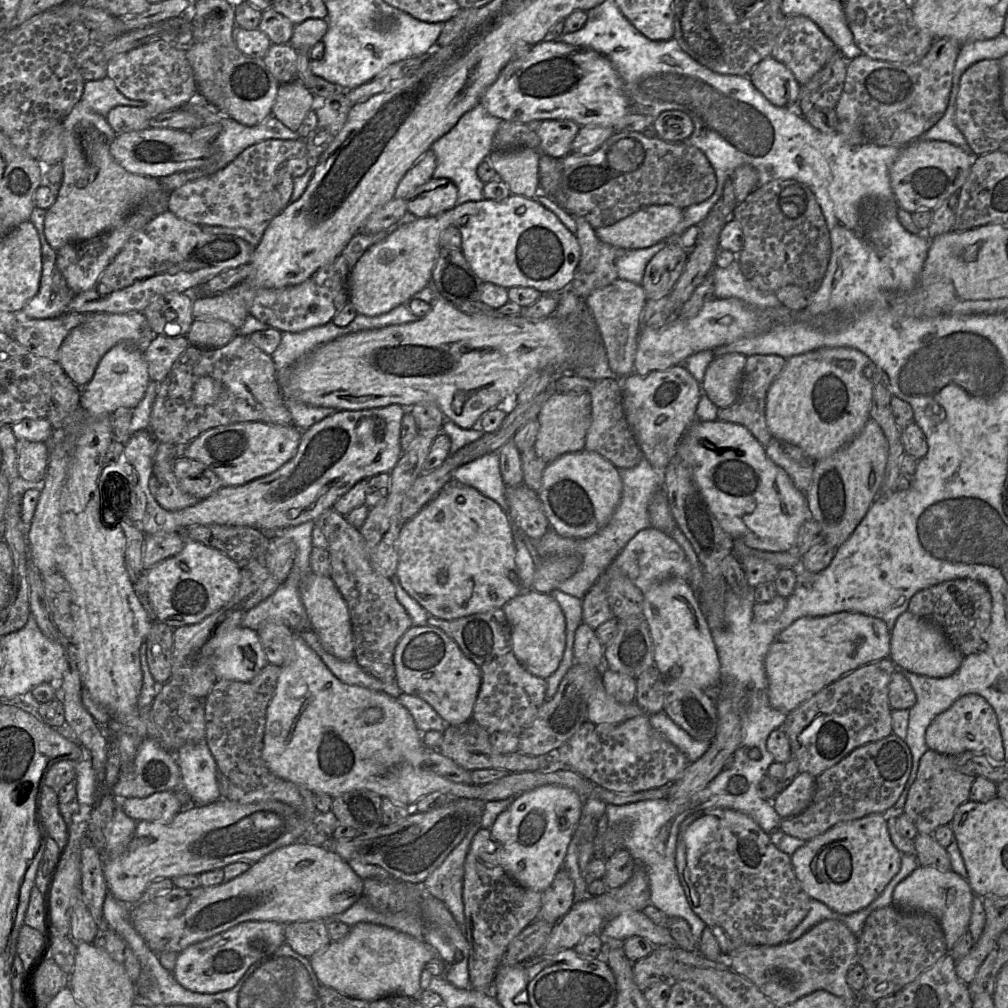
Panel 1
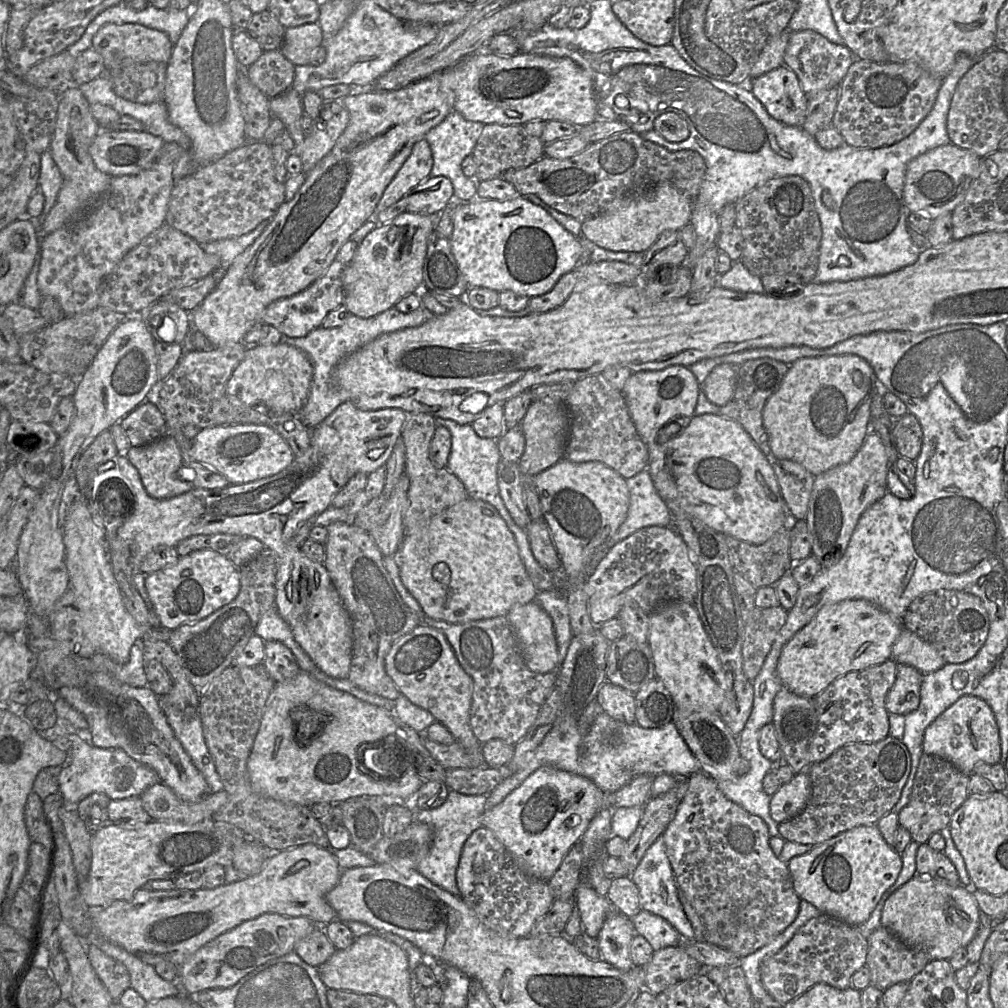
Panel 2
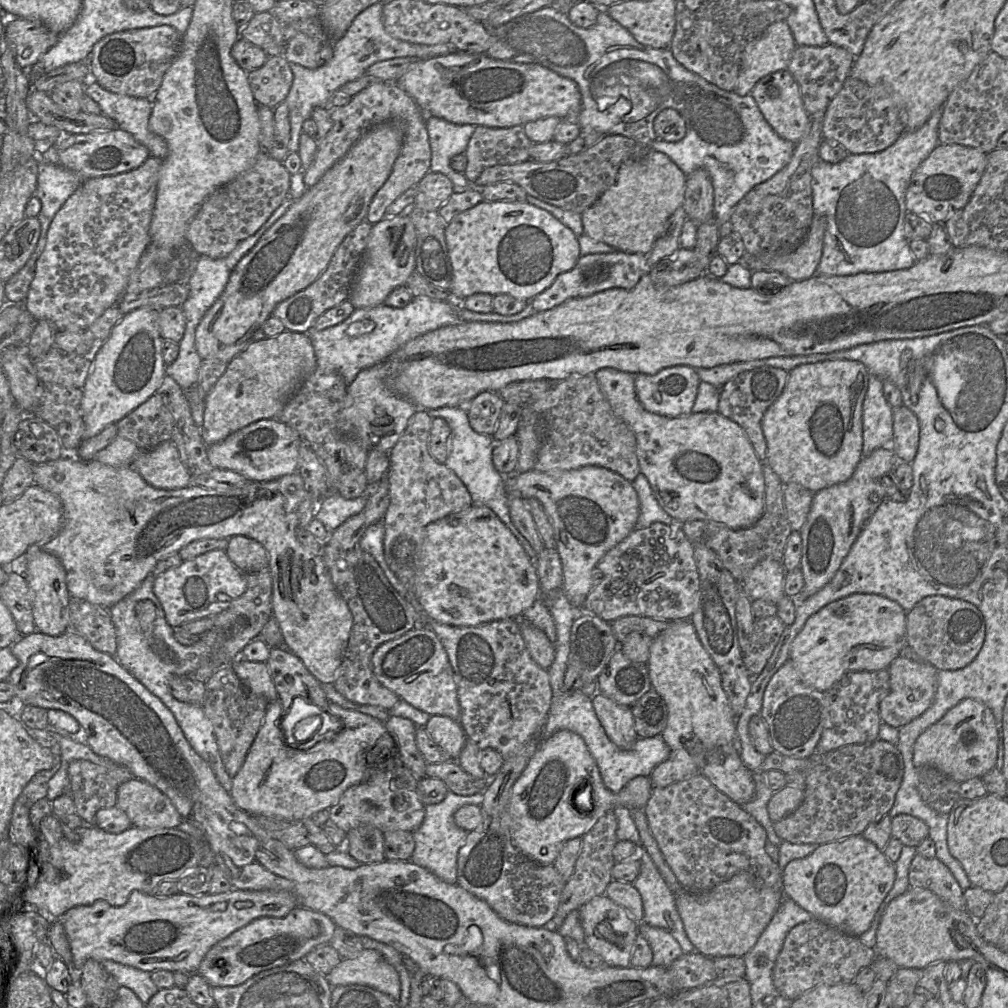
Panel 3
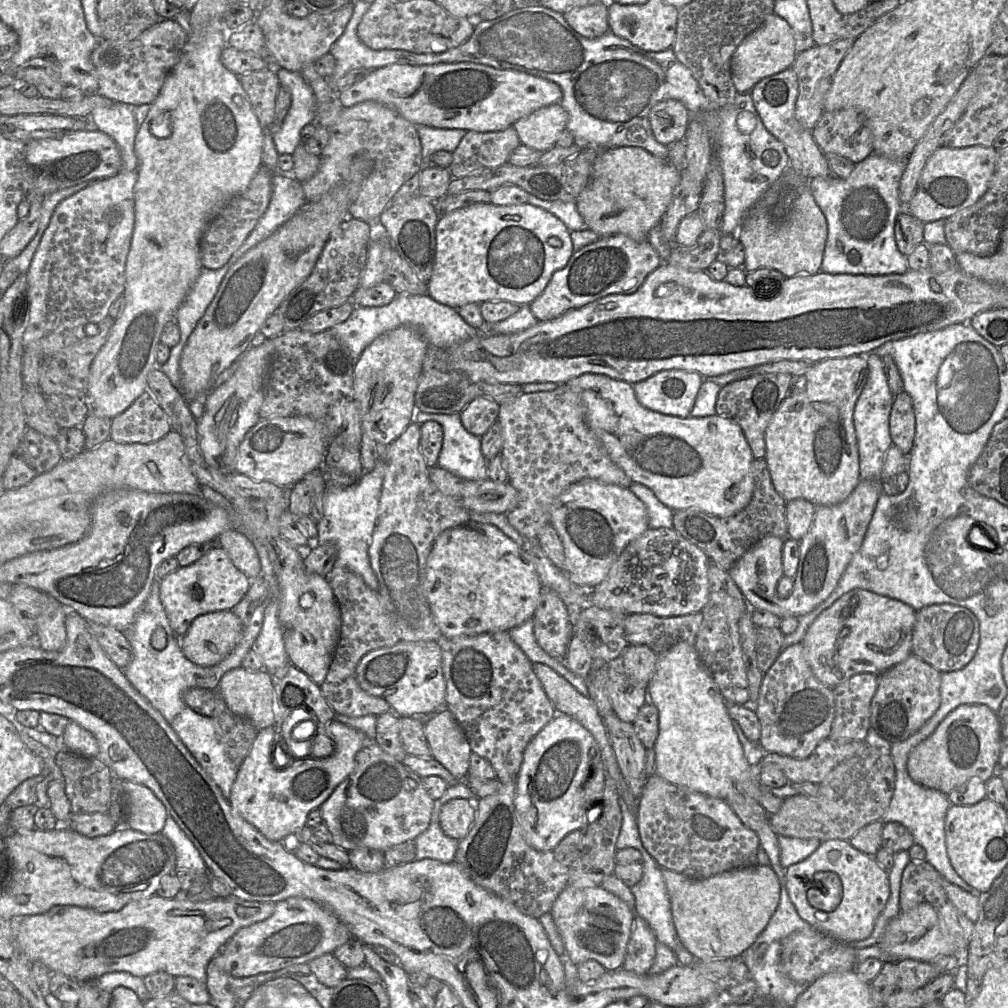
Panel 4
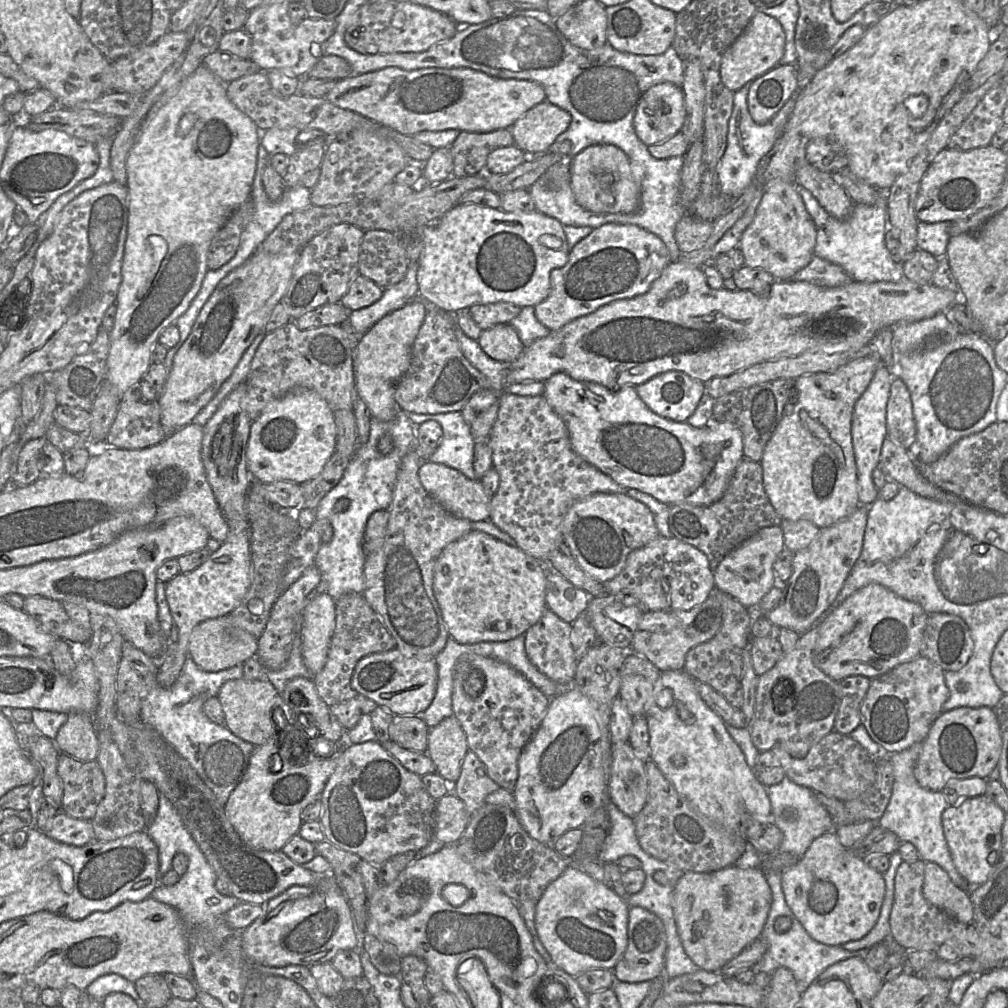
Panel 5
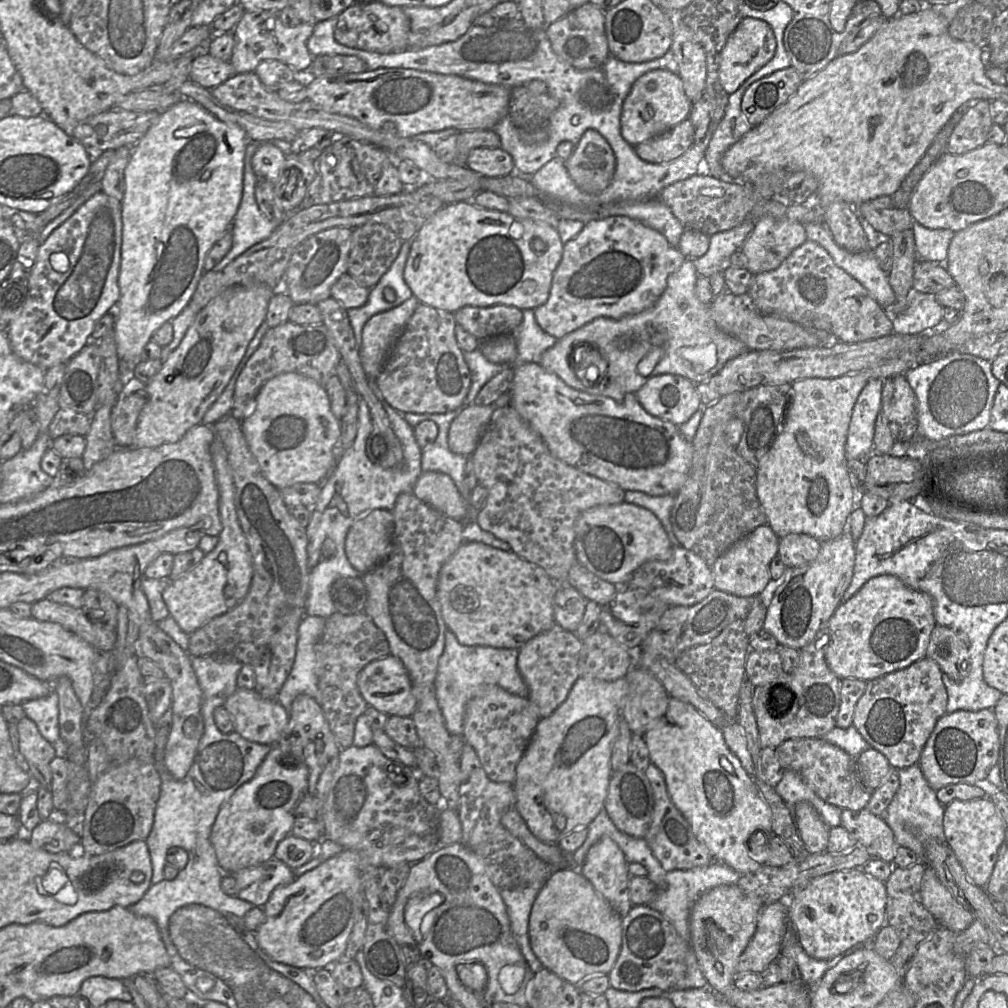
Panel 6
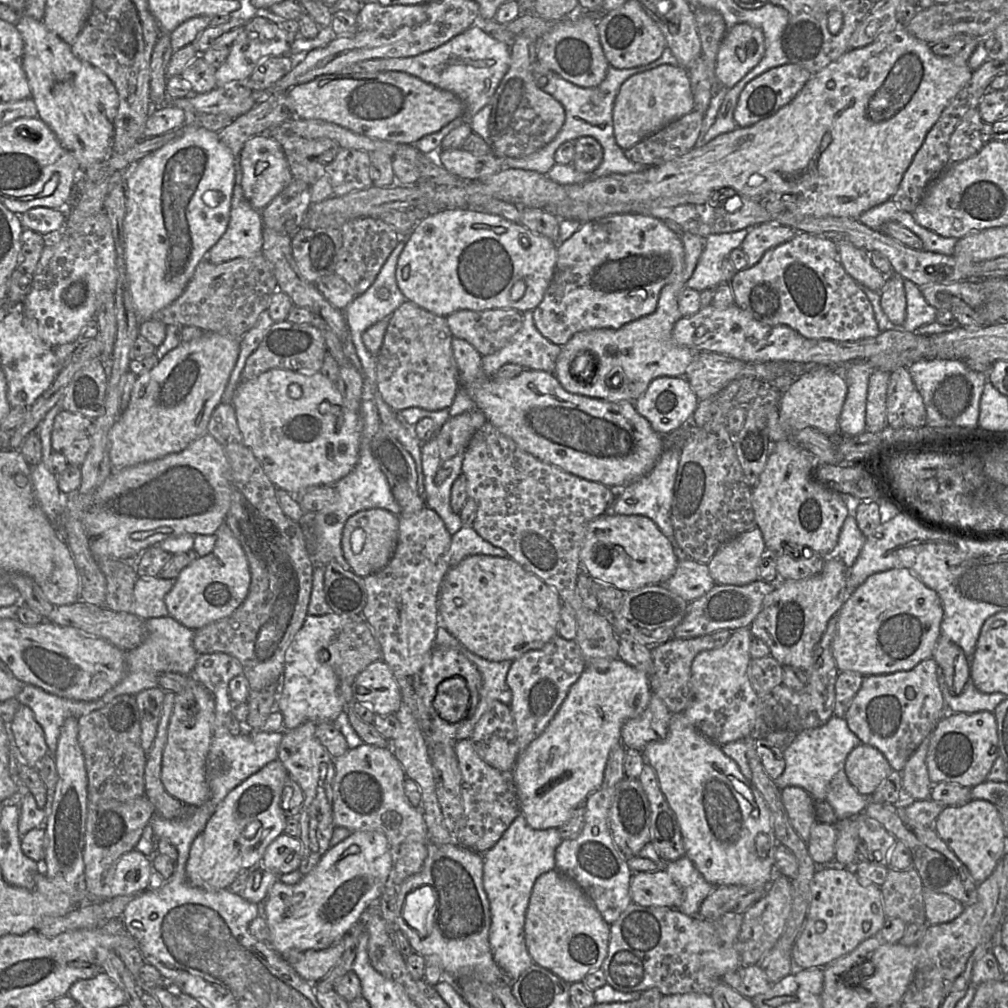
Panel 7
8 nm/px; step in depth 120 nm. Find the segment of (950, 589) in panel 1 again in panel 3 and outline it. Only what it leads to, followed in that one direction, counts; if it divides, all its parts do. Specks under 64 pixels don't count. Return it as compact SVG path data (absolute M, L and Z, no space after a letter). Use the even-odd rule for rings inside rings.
M933 595L923 598L906 615L907 645L916 658L937 670L966 667L978 655L985 639L985 621L980 610L960 599Z

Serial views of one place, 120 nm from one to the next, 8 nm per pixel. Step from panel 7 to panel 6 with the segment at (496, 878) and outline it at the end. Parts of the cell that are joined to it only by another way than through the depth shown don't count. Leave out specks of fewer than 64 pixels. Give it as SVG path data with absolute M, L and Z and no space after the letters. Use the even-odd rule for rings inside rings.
M531 881L524 888L500 890L509 916L512 935L533 973L543 968L543 965L530 947L529 918L533 903L545 883L546 881Z

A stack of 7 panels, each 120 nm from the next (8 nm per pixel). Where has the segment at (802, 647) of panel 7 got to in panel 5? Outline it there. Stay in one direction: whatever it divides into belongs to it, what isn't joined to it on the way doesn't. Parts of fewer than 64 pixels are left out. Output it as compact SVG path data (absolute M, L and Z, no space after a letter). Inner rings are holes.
M860 505L847 518L829 527L820 528L818 535L807 547L794 553L793 571L790 578L786 583L778 584L778 586L782 584L783 589L781 601L773 610L762 616L765 616L771 623L778 627L791 629L798 634L803 634L811 628L815 620L836 599L861 554L867 524L867 509L868 507Z

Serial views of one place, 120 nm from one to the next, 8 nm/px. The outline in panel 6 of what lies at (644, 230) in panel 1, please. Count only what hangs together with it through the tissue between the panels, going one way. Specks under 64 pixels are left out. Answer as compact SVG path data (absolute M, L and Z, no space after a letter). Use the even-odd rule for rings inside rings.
M588 129L565 165L569 176L581 191L596 194L610 184L616 159L607 140L598 131Z

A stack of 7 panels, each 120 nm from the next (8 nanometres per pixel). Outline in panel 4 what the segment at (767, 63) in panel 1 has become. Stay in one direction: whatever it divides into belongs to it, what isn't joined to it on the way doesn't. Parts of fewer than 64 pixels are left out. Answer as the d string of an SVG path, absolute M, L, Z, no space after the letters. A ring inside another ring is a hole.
M793 67L762 79L749 93L763 125L783 143L789 157L790 167L809 179L833 176L825 154L815 142L812 132L802 127L795 117L798 80Z

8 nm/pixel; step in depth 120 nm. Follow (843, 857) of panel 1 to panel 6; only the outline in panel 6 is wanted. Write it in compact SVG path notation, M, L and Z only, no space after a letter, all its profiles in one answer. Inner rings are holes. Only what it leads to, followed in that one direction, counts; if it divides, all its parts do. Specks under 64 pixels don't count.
M801 801L794 806L793 810L795 824L808 854L825 851L830 828L815 807L809 802ZM862 868L840 870L817 877L813 879L804 889L792 893L787 899L790 926L793 927L798 934L798 940L802 948L808 956L819 960L826 960L828 962L835 962L839 957L847 954L848 951L863 945L868 945L872 942L877 932L886 923L886 902L887 890L885 883L871 875L866 874Z

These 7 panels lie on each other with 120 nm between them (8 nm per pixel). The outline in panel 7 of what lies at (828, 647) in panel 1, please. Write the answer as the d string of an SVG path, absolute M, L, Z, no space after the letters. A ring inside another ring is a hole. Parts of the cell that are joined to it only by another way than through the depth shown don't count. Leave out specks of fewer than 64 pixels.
M890 569L872 574L847 596L838 611L837 632L832 642L836 666L839 672L854 671L864 676L911 670L932 657L941 636L942 619L943 606L938 594L908 569Z

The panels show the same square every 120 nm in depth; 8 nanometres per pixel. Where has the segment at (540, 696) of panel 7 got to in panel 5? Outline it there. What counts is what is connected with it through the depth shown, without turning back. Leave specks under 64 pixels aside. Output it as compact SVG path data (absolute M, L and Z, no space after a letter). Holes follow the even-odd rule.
M550 609L525 633L525 652L529 661L552 681L559 685L574 684L578 658L572 644L572 624L561 620Z

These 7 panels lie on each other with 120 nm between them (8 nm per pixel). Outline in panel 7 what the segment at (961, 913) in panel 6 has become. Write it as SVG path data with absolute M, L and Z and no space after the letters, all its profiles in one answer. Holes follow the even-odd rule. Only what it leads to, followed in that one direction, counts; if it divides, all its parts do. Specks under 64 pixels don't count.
M924 887L923 897L925 915L930 925L946 923L957 918L964 910L964 905L947 894L937 893Z

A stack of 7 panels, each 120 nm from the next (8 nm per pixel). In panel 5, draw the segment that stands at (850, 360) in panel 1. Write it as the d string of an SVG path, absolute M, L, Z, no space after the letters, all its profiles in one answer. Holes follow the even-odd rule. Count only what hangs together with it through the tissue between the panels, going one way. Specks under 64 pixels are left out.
M869 355L866 357L854 359L832 373L819 372L806 374L794 380L794 395L792 400L786 405L784 409L784 415L778 423L772 437L766 444L762 458L760 460L760 464L763 470L763 485L765 493L776 513L783 520L807 520L818 528L826 528L847 518L860 506L857 492L857 469L851 437L852 414L855 403L870 384L879 365L880 359L878 357Z

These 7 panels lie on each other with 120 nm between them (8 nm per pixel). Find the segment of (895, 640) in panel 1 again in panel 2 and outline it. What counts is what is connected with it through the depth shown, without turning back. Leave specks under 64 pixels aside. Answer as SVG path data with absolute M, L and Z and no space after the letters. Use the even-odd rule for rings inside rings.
M903 626L893 645L891 659L897 664L912 666L923 674L934 672L946 664L935 647Z

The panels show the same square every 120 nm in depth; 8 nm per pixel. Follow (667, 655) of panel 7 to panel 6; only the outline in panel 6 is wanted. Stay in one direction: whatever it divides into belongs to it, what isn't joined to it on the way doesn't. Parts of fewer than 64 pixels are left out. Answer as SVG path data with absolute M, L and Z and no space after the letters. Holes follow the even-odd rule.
M739 619L710 642L687 649L674 661L690 678L699 696L719 708L728 720L734 720L738 715L739 693L746 679L746 661L751 651L750 639L745 632L745 620Z

